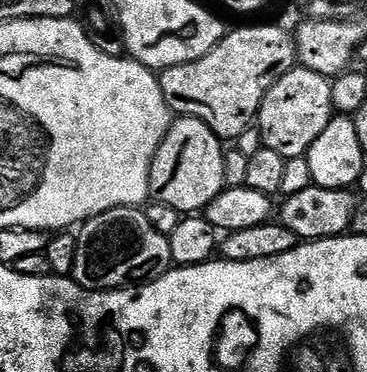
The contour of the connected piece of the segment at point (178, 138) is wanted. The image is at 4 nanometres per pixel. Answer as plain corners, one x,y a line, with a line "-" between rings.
189,116
173,119
172,125
168,127
168,133
162,138
152,159
152,169
148,179
149,197
158,202
166,202
166,206
174,206
174,210
178,210
181,214
203,213
204,207
226,187
224,183
225,151
225,145
220,137
214,135
210,126
206,126
201,120
195,120

